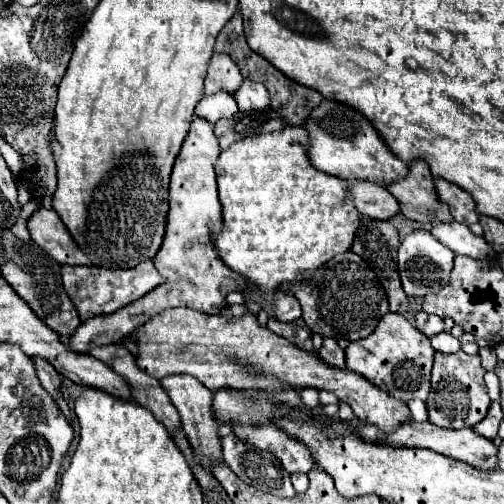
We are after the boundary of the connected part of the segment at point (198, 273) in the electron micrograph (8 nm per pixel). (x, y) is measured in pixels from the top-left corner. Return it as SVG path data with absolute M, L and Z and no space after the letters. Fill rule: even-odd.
M194 117L190 133L184 139L184 145L176 157L172 177L170 177L170 211L164 241L154 255L154 265L164 277L160 287L154 287L136 303L122 307L120 311L104 317L92 317L84 321L70 339L70 349L76 353L88 353L96 345L120 343L122 337L134 333L146 319L172 309L172 307L190 307L208 315L220 313L226 305L226 295L230 291L244 293L248 289L248 279L236 271L230 271L226 263L220 259L214 237L222 231L222 205L216 189L216 173L214 163L220 155L220 145L214 135L214 125L206 119Z

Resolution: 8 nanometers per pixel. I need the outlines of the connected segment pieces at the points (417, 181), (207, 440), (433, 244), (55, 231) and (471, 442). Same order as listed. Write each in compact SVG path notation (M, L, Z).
M414 161L404 181L386 187L400 203L402 215L418 223L452 223L454 217L444 201L440 201L434 177L426 161Z
M170 375L170 377L162 379L160 383L180 413L184 433L194 451L194 461L200 463L200 467L210 473L210 465L216 461L222 461L222 443L220 443L220 435L218 435L218 423L212 413L214 393L210 389L206 389L196 377L190 377L190 375Z
M416 229L408 233L406 239L400 243L398 271L400 271L402 287L408 297L424 297L424 295L440 291L444 283L448 283L450 279L452 265L454 265L454 253L426 229Z
M40 207L28 219L28 233L36 245L40 245L50 257L58 263L80 263L90 265L88 257L80 251L80 247L70 237L68 229L60 221L56 211L48 211Z
M350 421L350 425L370 443L380 443L384 441L386 445L392 445L392 447L422 447L422 449L432 449L440 455L446 455L446 457L452 457L456 461L464 461L480 471L492 471L492 469L498 469L498 447L474 433L472 429L460 429L460 431L454 431L454 429L442 429L442 427L434 427L432 423L416 423L416 421L406 421L402 423L394 433L386 435L384 431L380 431L378 427L374 425L368 425L368 423L362 423L362 421Z

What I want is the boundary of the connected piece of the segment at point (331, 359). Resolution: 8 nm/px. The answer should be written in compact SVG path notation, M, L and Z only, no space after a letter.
M324 339L324 345L322 349L318 351L318 355L328 363L328 365L334 365L334 367L346 367L346 357L344 357L344 349L338 347L338 343L334 339Z

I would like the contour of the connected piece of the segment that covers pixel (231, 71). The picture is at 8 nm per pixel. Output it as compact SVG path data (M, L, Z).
M214 53L208 75L206 75L206 95L214 95L218 91L236 93L236 89L242 85L244 77L240 75L240 69L228 55Z

